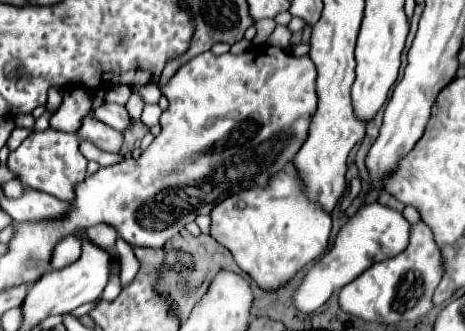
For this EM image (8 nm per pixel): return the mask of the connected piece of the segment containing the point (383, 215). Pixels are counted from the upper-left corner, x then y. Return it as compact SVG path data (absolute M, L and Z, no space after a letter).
M381 203L361 207L349 219L349 223L339 231L339 235L335 237L333 249L327 251L307 271L303 285L299 287L299 291L295 295L295 307L299 307L303 313L311 313L311 311L319 309L331 297L331 293L335 289L339 291L343 285L351 283L373 263L403 253L409 245L409 237L411 237L411 223L403 217L403 213L399 213L391 207L385 207Z

